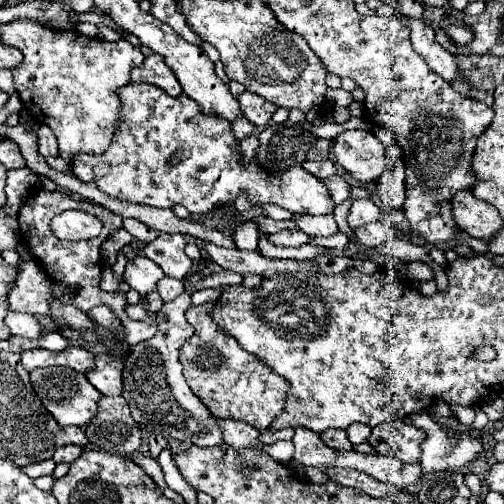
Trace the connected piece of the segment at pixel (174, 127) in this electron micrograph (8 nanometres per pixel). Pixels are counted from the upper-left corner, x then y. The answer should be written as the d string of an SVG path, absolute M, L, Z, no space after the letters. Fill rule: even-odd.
M129 83L123 89L117 89L115 93L121 101L121 119L115 125L113 141L99 155L77 153L73 157L71 171L79 181L83 183L93 181L93 167L97 163L109 163L113 165L113 171L101 177L97 181L97 187L109 197L115 197L125 203L139 203L139 205L159 207L159 209L169 209L175 203L179 203L193 215L207 215L217 207L233 205L235 199L241 193L245 193L251 205L273 203L293 213L307 213L307 215L325 215L333 211L333 199L329 197L325 185L321 185L321 181L313 177L309 171L305 171L301 165L293 165L281 173L269 173L255 161L245 165L239 149L239 141L231 131L231 123L225 121L225 117L205 115L191 97L185 97L185 93L171 97L163 89L145 83Z

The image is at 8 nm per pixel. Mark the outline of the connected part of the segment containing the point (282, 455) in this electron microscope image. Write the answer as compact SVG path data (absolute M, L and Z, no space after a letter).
M277 441L273 445L263 447L275 461L289 461L289 447L293 447L291 441Z

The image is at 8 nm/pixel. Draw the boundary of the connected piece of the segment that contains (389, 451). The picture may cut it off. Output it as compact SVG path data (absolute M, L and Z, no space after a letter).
M391 421L371 431L369 443L377 453L391 455L403 463L417 463L425 437L423 429L407 425L405 421Z

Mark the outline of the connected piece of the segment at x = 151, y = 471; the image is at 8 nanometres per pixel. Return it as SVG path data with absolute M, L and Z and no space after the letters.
M137 455L137 457L133 457L131 459L135 465L139 465L161 489L165 489L167 485L165 485L165 479L163 479L163 471L161 471L161 467L159 467L159 463L155 461L155 459L151 459L151 457L143 457L143 455Z

